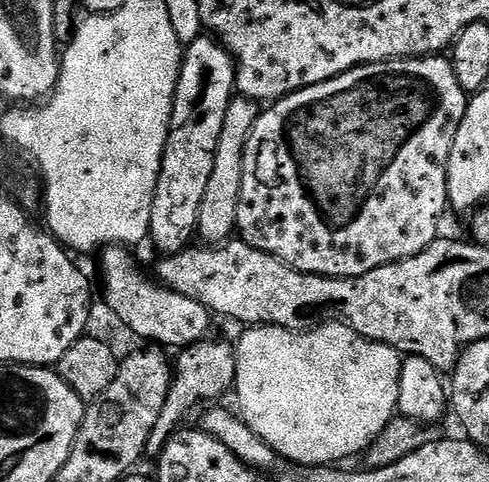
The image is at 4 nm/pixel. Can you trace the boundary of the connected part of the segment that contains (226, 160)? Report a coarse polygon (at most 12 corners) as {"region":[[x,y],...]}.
{"region":[[234,96],[199,207],[197,237],[216,247],[237,228],[245,140],[258,102]]}

